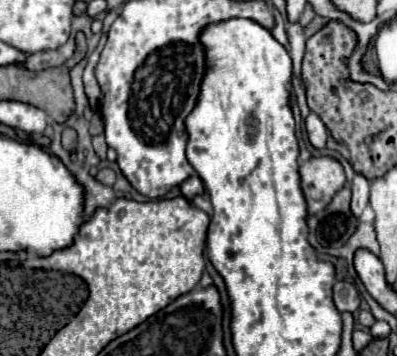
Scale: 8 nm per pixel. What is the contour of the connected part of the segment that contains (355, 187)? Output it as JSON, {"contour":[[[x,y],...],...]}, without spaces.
{"contour":[[[354,175],[354,179],[352,179],[352,183],[350,183],[350,187],[352,187],[352,213],[356,215],[356,217],[360,217],[362,215],[362,211],[364,211],[364,207],[368,205],[368,189],[370,189],[370,181],[364,177],[364,175]]]}

